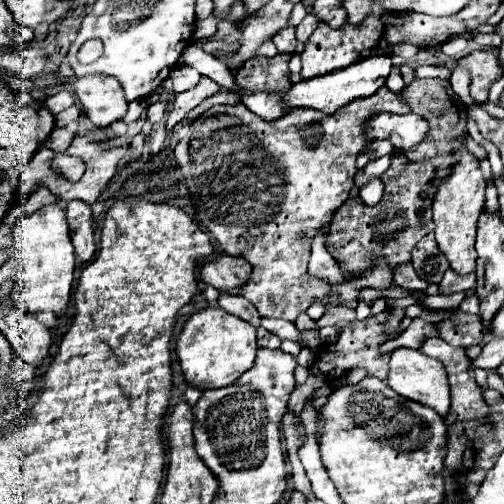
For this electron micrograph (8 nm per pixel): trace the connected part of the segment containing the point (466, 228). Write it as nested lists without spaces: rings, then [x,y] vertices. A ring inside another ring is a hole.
[[[467,133],[461,137],[461,161],[453,167],[453,175],[443,179],[439,191],[433,201],[433,221],[435,221],[435,237],[441,253],[447,257],[449,267],[459,275],[469,275],[475,271],[475,231],[477,219],[485,207],[485,177],[479,169],[479,161],[467,151]]]

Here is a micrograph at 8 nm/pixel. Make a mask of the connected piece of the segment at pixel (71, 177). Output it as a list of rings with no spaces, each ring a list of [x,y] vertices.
[[[55,153],[51,159],[51,171],[63,175],[67,181],[79,181],[85,173],[85,163],[79,157],[67,153]]]

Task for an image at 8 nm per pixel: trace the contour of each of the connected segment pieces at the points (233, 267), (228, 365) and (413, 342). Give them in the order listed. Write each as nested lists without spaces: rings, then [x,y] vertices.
[[[221,255],[217,259],[207,261],[201,267],[201,277],[207,285],[215,287],[221,293],[229,295],[241,295],[241,285],[249,281],[249,263],[243,261],[241,257],[231,257],[231,255]]]
[[[209,307],[195,313],[183,327],[177,341],[177,357],[183,375],[191,387],[219,389],[233,385],[241,373],[253,367],[257,355],[257,329],[247,321],[229,315],[219,307]]]
[[[413,319],[411,325],[407,327],[407,331],[400,334],[395,340],[389,340],[381,345],[380,349],[383,352],[391,351],[397,347],[413,347],[419,349],[421,341],[425,337],[437,337],[437,327],[425,323],[423,319]]]

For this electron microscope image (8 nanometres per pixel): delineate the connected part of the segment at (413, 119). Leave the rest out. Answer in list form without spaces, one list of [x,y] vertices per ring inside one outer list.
[[[381,113],[373,117],[367,125],[367,137],[371,141],[375,139],[391,139],[395,149],[411,149],[413,145],[419,145],[429,131],[429,123],[415,115],[393,115],[393,113]]]

